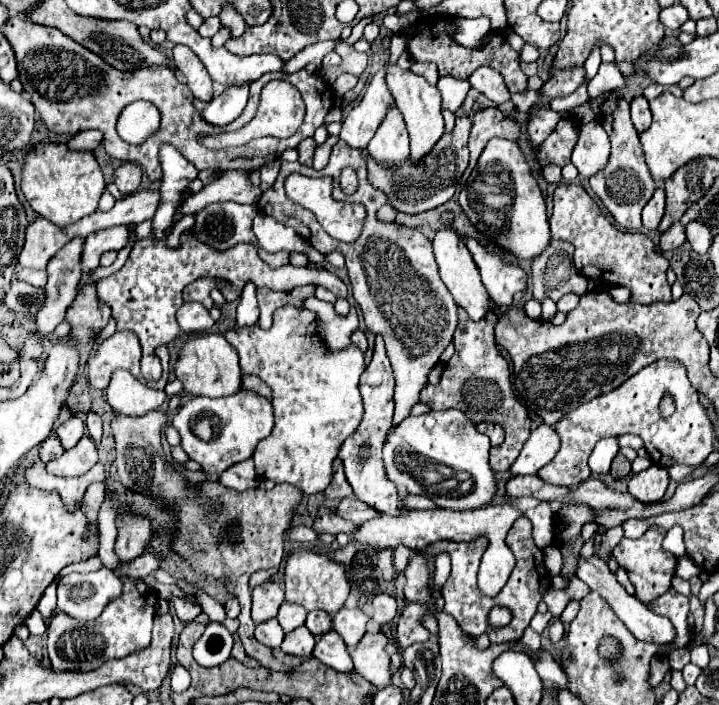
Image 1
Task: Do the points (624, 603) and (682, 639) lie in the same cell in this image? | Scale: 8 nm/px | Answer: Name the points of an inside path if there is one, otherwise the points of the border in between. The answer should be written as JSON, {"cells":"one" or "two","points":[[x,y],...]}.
{"cells":"two","points":[[645,603],[649,610],[667,617],[675,629],[676,634],[673,641],[665,646]]}

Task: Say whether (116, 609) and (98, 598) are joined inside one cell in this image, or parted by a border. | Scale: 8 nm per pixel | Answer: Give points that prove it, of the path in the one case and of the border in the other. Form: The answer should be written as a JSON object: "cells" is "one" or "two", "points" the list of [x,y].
{"cells":"two","points":[[57,609],[77,620],[93,621],[103,613],[103,610],[111,600],[118,598],[123,593],[122,577]]}

